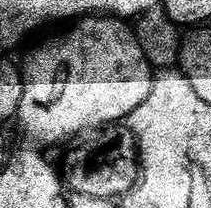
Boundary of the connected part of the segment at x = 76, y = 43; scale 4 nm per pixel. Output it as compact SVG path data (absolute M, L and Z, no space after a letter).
M91 17L79 25L64 39L41 48L28 61L27 68L22 68L23 92L17 119L23 122L28 137L35 143L63 143L66 139L74 140L100 127L118 124L126 120L131 111L141 105L141 101L145 101L151 88L152 68L134 34L128 28L126 31L123 28L126 26L118 18Z

